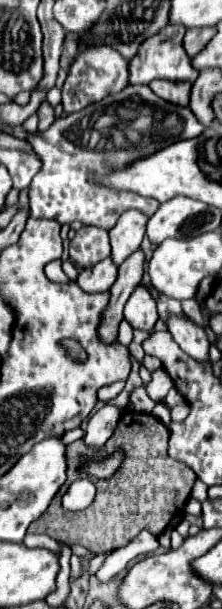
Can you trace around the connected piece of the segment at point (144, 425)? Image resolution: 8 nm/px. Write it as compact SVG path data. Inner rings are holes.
M124 412L118 422L118 438L112 434L112 438L102 448L102 454L110 452L110 446L122 446L126 448L126 460L122 462L122 468L108 480L92 480L96 484L96 498L94 502L82 510L82 512L64 512L60 498L68 490L68 486L76 478L84 478L84 474L78 470L78 458L80 456L94 456L94 450L88 452L88 446L82 442L72 442L66 446L66 464L68 464L68 480L62 486L60 494L52 500L52 506L28 528L28 532L44 532L52 536L54 540L62 540L68 546L80 544L88 550L100 554L106 550L116 550L120 546L126 546L140 530L148 528L156 536L166 530L170 520L182 510L186 500L190 498L190 490L196 482L196 474L190 466L184 466L182 462L176 462L168 456L168 428L156 420L152 414L138 414L138 412Z

